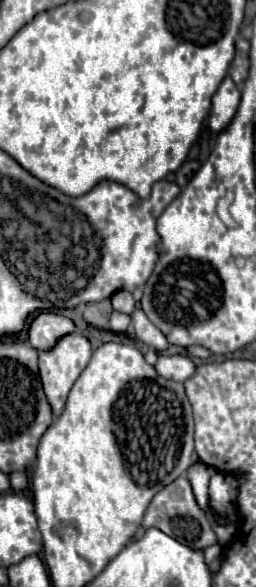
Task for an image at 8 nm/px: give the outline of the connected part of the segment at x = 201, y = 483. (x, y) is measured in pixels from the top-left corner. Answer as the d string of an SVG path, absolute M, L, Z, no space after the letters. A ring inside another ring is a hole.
M201 461L193 463L189 467L189 473L187 473L189 483L193 487L193 493L195 493L195 499L197 499L199 507L205 509L205 511L207 511L207 487L209 487L209 479L211 479L213 473L215 473L215 469L201 463Z

